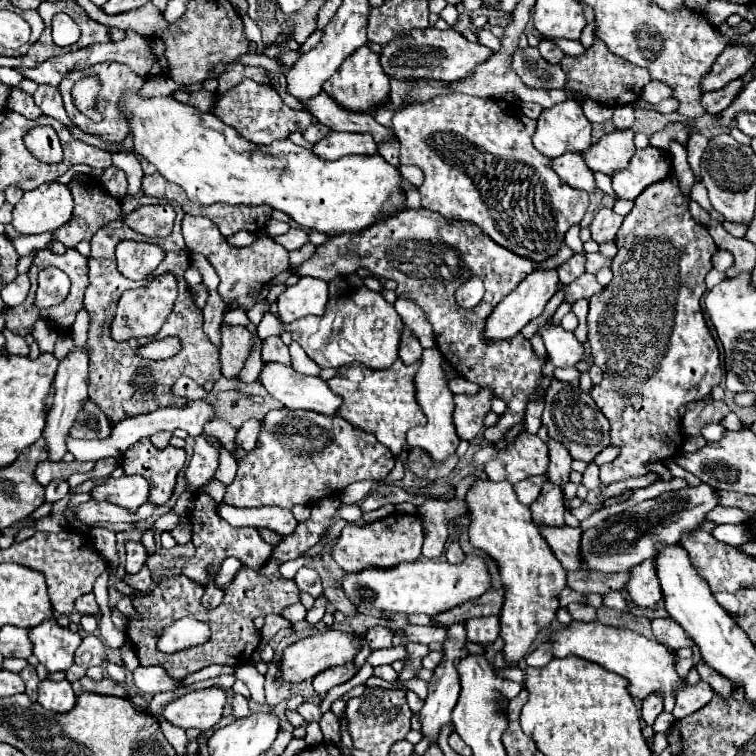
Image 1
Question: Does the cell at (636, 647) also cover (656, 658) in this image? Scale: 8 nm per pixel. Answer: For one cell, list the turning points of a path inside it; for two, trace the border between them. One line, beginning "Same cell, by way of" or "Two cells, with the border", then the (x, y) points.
Same cell, by way of (648, 649)

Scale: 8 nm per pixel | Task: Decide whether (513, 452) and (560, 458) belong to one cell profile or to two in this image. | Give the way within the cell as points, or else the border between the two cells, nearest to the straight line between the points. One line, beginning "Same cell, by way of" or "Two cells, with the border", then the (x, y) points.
Two cells, with the border (546, 474), (550, 464), (547, 444)

